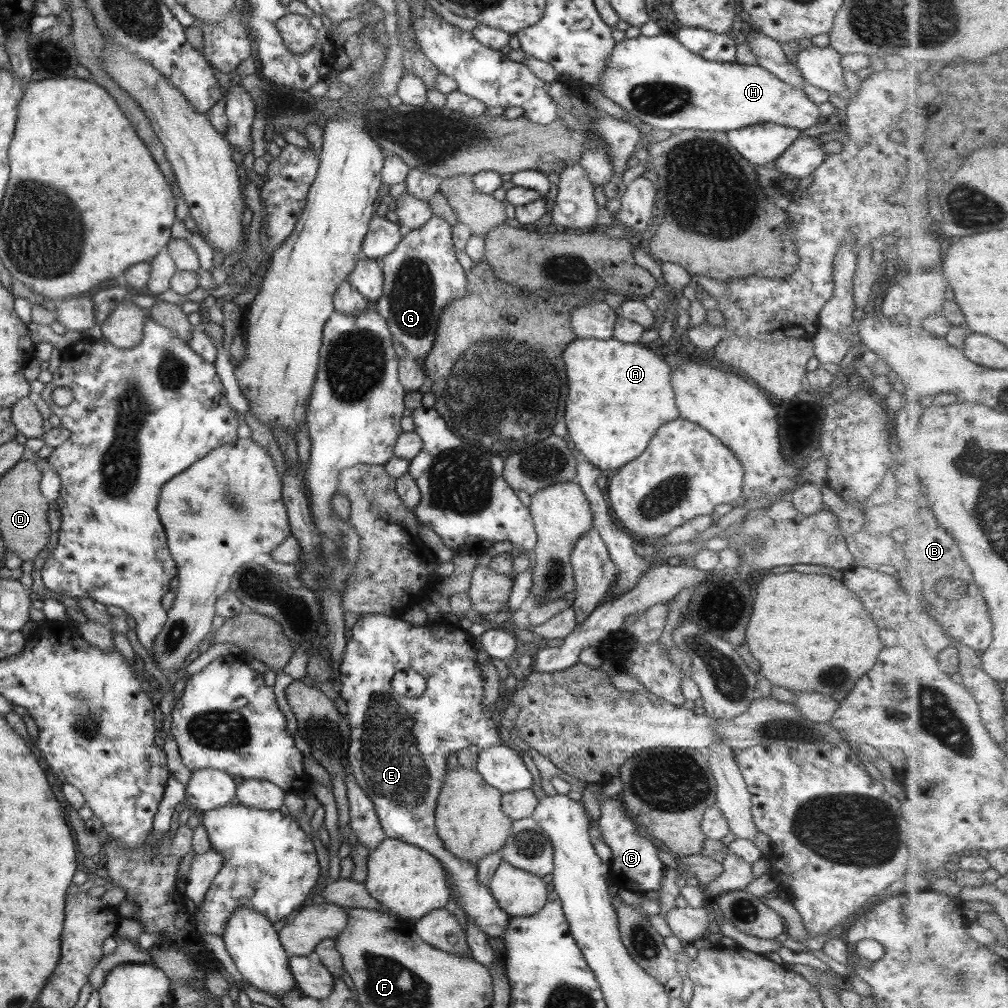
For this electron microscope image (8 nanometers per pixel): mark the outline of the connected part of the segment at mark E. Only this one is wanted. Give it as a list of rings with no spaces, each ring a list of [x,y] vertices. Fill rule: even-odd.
[[[368,613],[358,618],[351,633],[351,637],[345,642],[343,657],[339,663],[339,694],[344,702],[342,709],[350,730],[346,754],[355,782],[371,799],[384,836],[401,840],[432,854],[452,881],[451,899],[487,937],[502,937],[508,914],[498,907],[487,886],[476,883],[475,864],[463,862],[449,854],[442,847],[434,829],[436,798],[448,771],[445,765],[447,754],[453,754],[469,745],[480,749],[502,744],[497,719],[483,713],[480,704],[483,683],[479,676],[480,664],[477,663],[476,652],[472,648],[473,640],[464,631],[462,624],[454,625],[442,617],[422,626],[413,626],[398,617]],[[406,669],[417,672],[425,679],[426,687],[417,698],[401,696],[391,688],[393,674]]]

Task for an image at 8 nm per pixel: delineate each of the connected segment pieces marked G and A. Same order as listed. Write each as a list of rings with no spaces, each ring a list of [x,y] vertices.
[[[432,215],[423,226],[404,233],[395,249],[381,259],[382,293],[374,301],[376,312],[385,321],[392,338],[408,352],[409,356],[417,360],[422,360],[431,350],[436,337],[437,322],[443,309],[465,293],[466,276],[455,258],[451,227],[440,216]]]
[[[595,338],[573,339],[569,344],[566,344],[563,352],[561,352],[561,360],[565,364],[565,378],[567,378],[567,388],[569,388],[569,394],[567,394],[567,402],[565,402],[565,428],[567,428],[567,436],[571,438],[568,440],[570,445],[573,442],[573,446],[576,455],[581,456],[587,462],[590,462],[593,466],[596,466],[600,470],[613,470],[613,468],[622,467],[623,464],[627,464],[630,460],[633,460],[636,456],[639,456],[640,452],[643,452],[649,438],[653,436],[653,432],[669,422],[669,420],[675,420],[679,417],[678,408],[675,406],[675,393],[670,381],[670,368],[663,361],[659,359],[657,355],[653,354],[650,350],[643,348],[638,343],[625,344],[615,340],[613,338],[609,340],[597,340]]]

